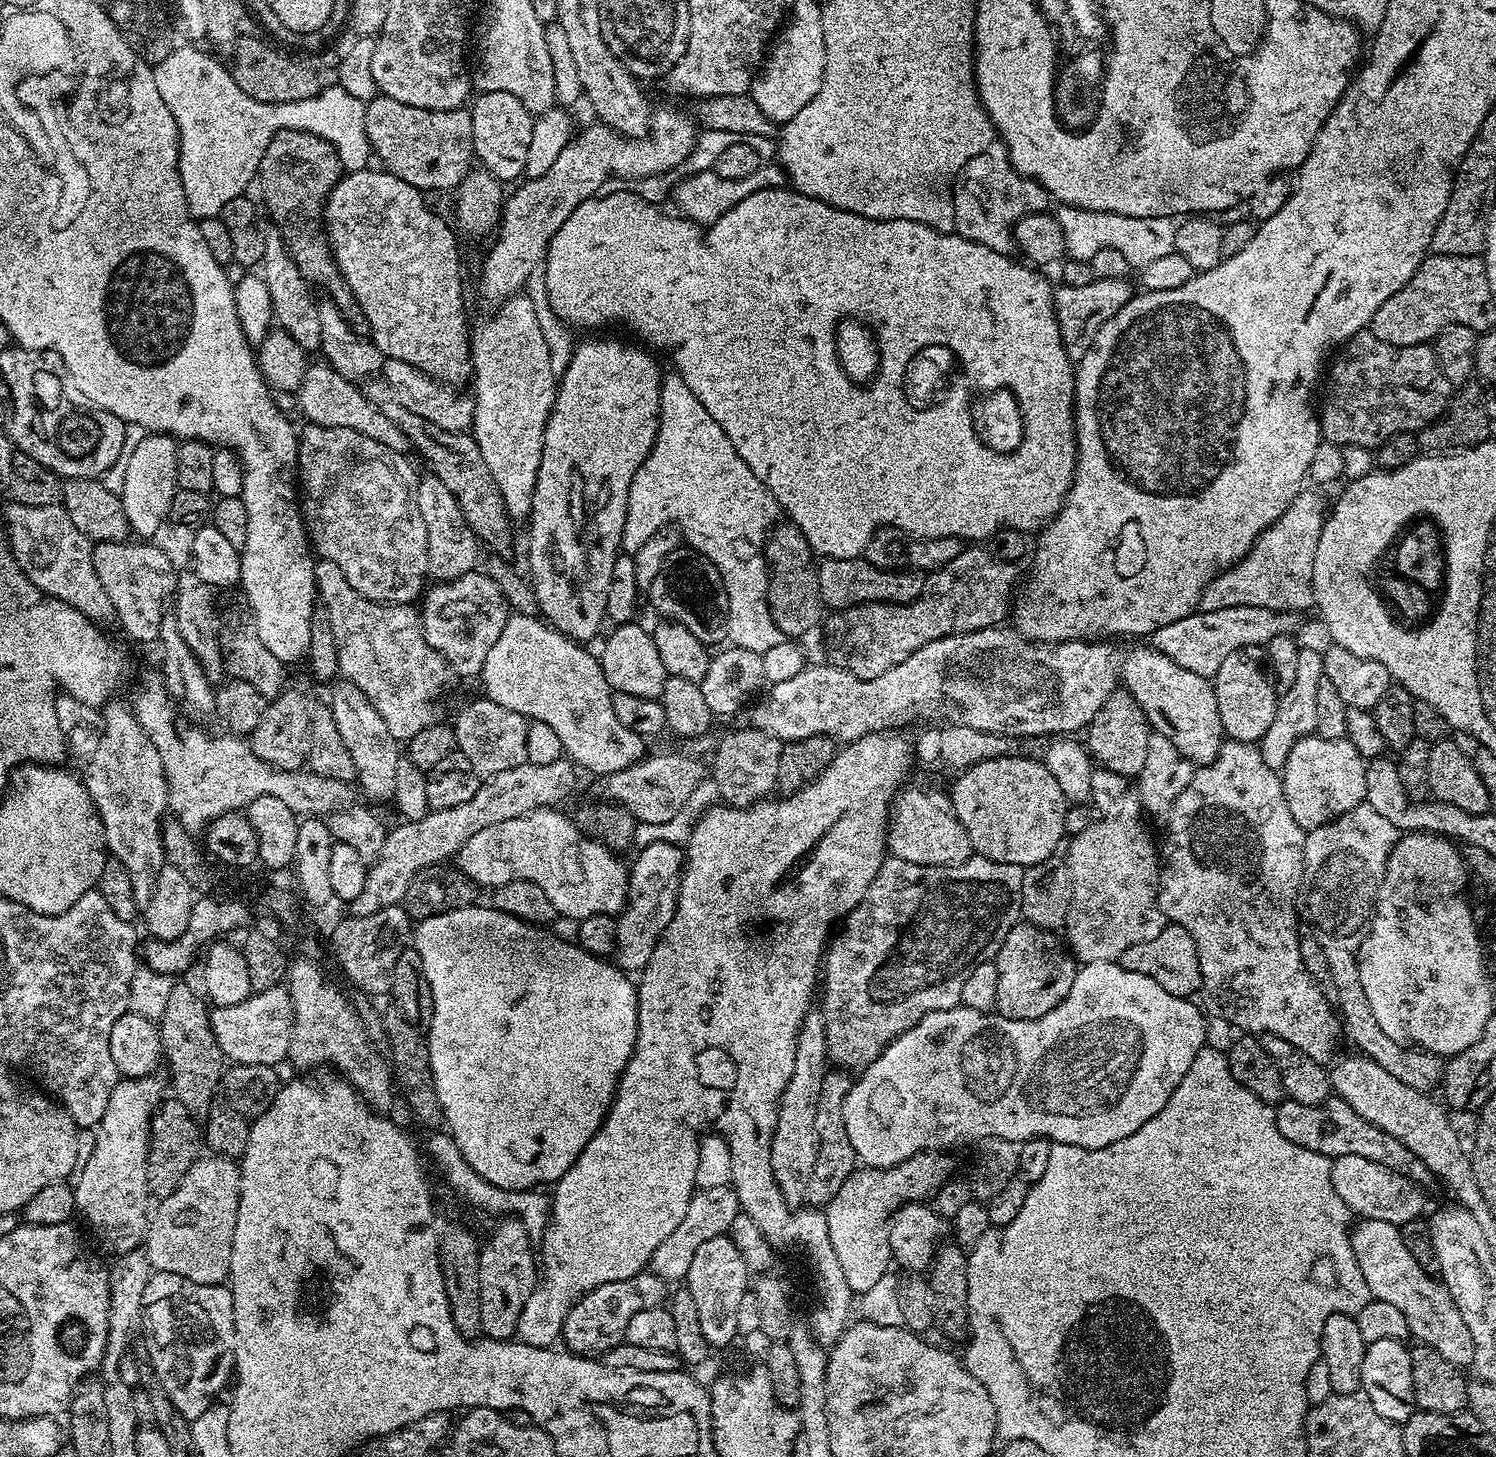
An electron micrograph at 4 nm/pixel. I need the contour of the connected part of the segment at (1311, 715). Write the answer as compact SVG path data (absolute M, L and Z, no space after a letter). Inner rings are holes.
M1307 646L1301 647L1297 661L1297 677L1294 678L1293 685L1277 697L1274 722L1270 722L1270 730L1266 730L1266 734L1258 741L1262 762L1266 762L1266 766L1277 770L1283 769L1295 744L1304 736L1315 733L1318 722L1315 703L1318 682L1323 679L1323 675L1324 660L1321 651L1307 648Z

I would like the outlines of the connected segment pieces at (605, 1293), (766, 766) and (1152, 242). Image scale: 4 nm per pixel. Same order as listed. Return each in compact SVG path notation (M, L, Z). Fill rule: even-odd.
M645 1270L639 1272L636 1276L631 1276L628 1280L619 1280L618 1282L606 1282L602 1286L598 1286L594 1290L590 1290L581 1300L578 1300L575 1306L570 1310L570 1314L566 1314L566 1318L564 1319L564 1328L562 1331L562 1344L565 1344L567 1351L569 1353L575 1354L577 1356L587 1356L591 1357L593 1355L592 1352L597 1352L597 1354L603 1354L609 1352L612 1348L617 1348L619 1344L625 1343L624 1335L626 1334L626 1326L630 1323L630 1318L634 1314L638 1314L638 1310L650 1310L651 1308L661 1307L665 1303L666 1300L666 1292L664 1296L664 1288L666 1288L665 1281L661 1280L659 1276L655 1276L651 1270Z
M757 728L726 733L715 745L714 764L712 768L710 766L710 776L718 786L719 799L729 807L746 808L771 795L776 788L783 745L776 736Z
M1060 206L1055 209L1056 221L1064 227L1066 253L1074 260L1091 261L1098 250L1119 250L1133 269L1141 270L1175 249L1178 222L1172 216L1130 218L1109 212L1091 212L1085 208Z

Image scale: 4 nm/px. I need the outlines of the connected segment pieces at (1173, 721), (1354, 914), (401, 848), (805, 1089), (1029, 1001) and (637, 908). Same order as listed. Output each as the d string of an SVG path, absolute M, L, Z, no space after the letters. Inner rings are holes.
M1151 646L1130 649L1125 654L1124 664L1122 660L1119 669L1123 687L1136 699L1138 706L1142 706L1142 714L1146 714L1148 727L1152 732L1162 734L1162 738L1170 738L1170 742L1174 742L1178 754L1185 756L1193 766L1203 766L1214 762L1226 737L1222 718L1218 718L1216 686L1209 677L1193 674L1190 670L1182 670L1182 666L1178 666L1178 662L1170 662L1170 658L1166 658L1166 654L1162 654L1157 648Z
M1366 802L1354 806L1348 813L1329 821L1328 824L1311 829L1304 837L1304 873L1298 889L1298 916L1303 923L1310 926L1310 930L1314 930L1318 942L1322 942L1322 950L1326 950L1326 958L1330 961L1330 974L1334 978L1334 990L1338 990L1335 1007L1342 1021L1343 1035L1352 1039L1352 1044L1356 1047L1353 1049L1359 1055L1368 1056L1378 1062L1382 1070L1387 1070L1391 1076L1398 1078L1398 1082L1410 1086L1410 1090L1432 1094L1439 1089L1440 1080L1444 1077L1445 1061L1432 1052L1421 1052L1418 1048L1386 1038L1386 1034L1382 1034L1382 1026L1378 1026L1374 1018L1374 1010L1370 1010L1370 1001L1366 998L1366 990L1362 990L1360 977L1361 933L1365 931L1374 911L1376 892L1380 888L1388 856L1392 853L1397 839L1394 822L1382 818L1382 814L1378 814L1378 810L1374 810Z
M561 758L550 765L527 763L514 766L514 770L502 770L502 774L483 781L478 794L474 794L470 802L462 802L462 806L429 811L420 820L400 822L396 829L393 827L389 831L380 857L371 861L362 894L350 902L351 915L375 914L377 910L386 910L386 906L400 904L406 890L410 890L410 882L414 882L419 872L435 864L444 864L447 856L449 859L459 852L471 836L478 834L478 830L506 822L510 818L525 816L539 808L559 805L559 800L571 794L576 784L576 772L577 765L568 758Z
M809 1011L808 1015L804 1017L800 1033L796 1039L794 1068L790 1073L790 1080L786 1082L786 1090L782 1090L782 1098L776 1107L774 1138L770 1142L770 1166L774 1169L774 1182L778 1182L778 1190L782 1192L782 1198L786 1198L788 1205L794 1209L801 1207L807 1201L810 1190L810 1174L814 1174L814 1154L816 1153L814 1110L818 1108L818 1094L822 1090L822 1078L828 1061L824 1019L821 1018L819 1011Z
M1017 922L996 955L998 1002L995 1011L1011 1020L1037 1020L1054 1010L1070 994L1078 971L1077 961L1055 931Z
M658 841L635 854L636 861L631 861L628 874L628 903L616 922L614 953L616 967L629 974L643 972L650 954L654 954L654 946L658 946L666 926L670 926L680 893L680 876L684 873L684 848L679 844Z

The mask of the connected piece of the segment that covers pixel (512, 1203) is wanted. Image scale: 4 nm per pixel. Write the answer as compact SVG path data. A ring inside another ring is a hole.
M436 1130L429 1136L432 1137L428 1140L428 1152L432 1155L432 1160L436 1163L437 1170L444 1175L441 1176L443 1183L449 1184L453 1193L460 1195L461 1192L474 1207L481 1208L484 1212L515 1214L524 1231L529 1234L543 1233L544 1226L548 1222L548 1214L550 1211L549 1197L545 1193L543 1196L543 1191L529 1190L527 1192L511 1192L510 1190L502 1190L498 1186L494 1186L490 1182L483 1180L470 1166L470 1162L466 1162L466 1158L462 1158L462 1150L458 1150L458 1146L454 1142L451 1132L447 1130Z

